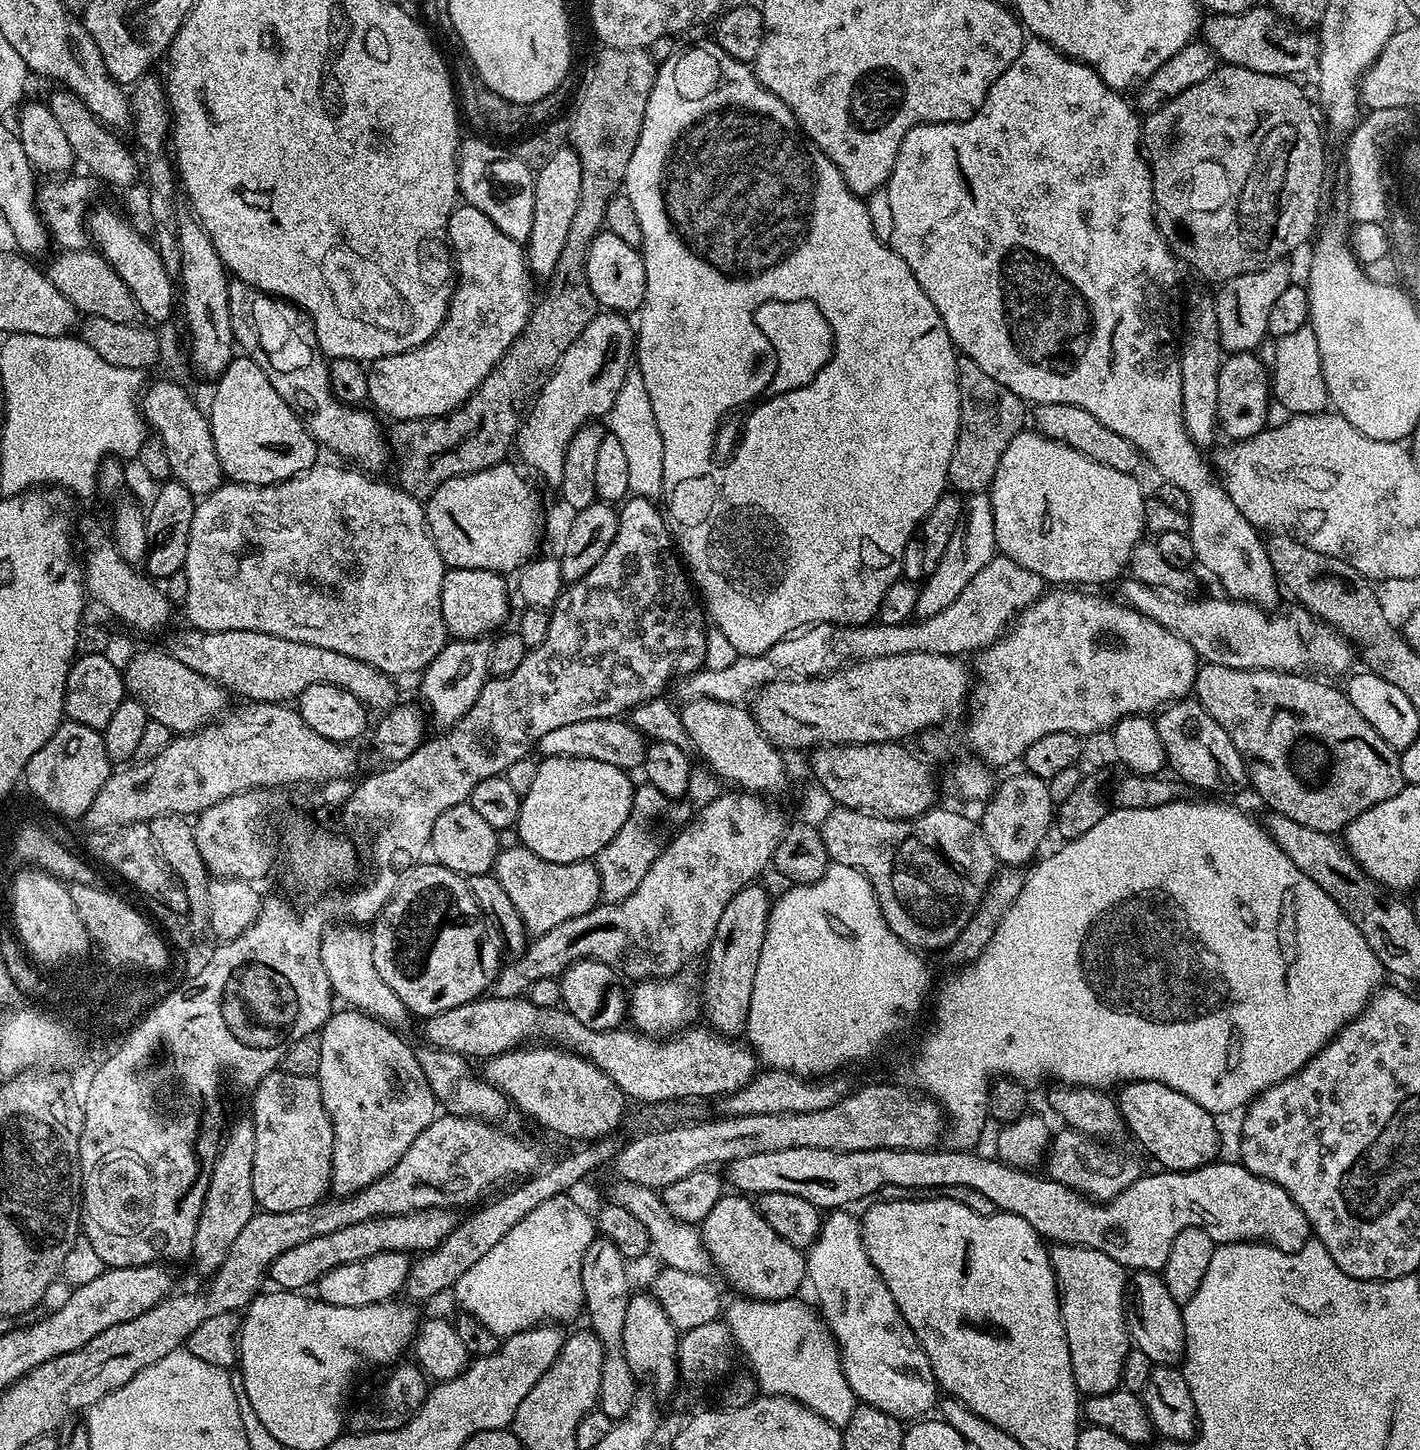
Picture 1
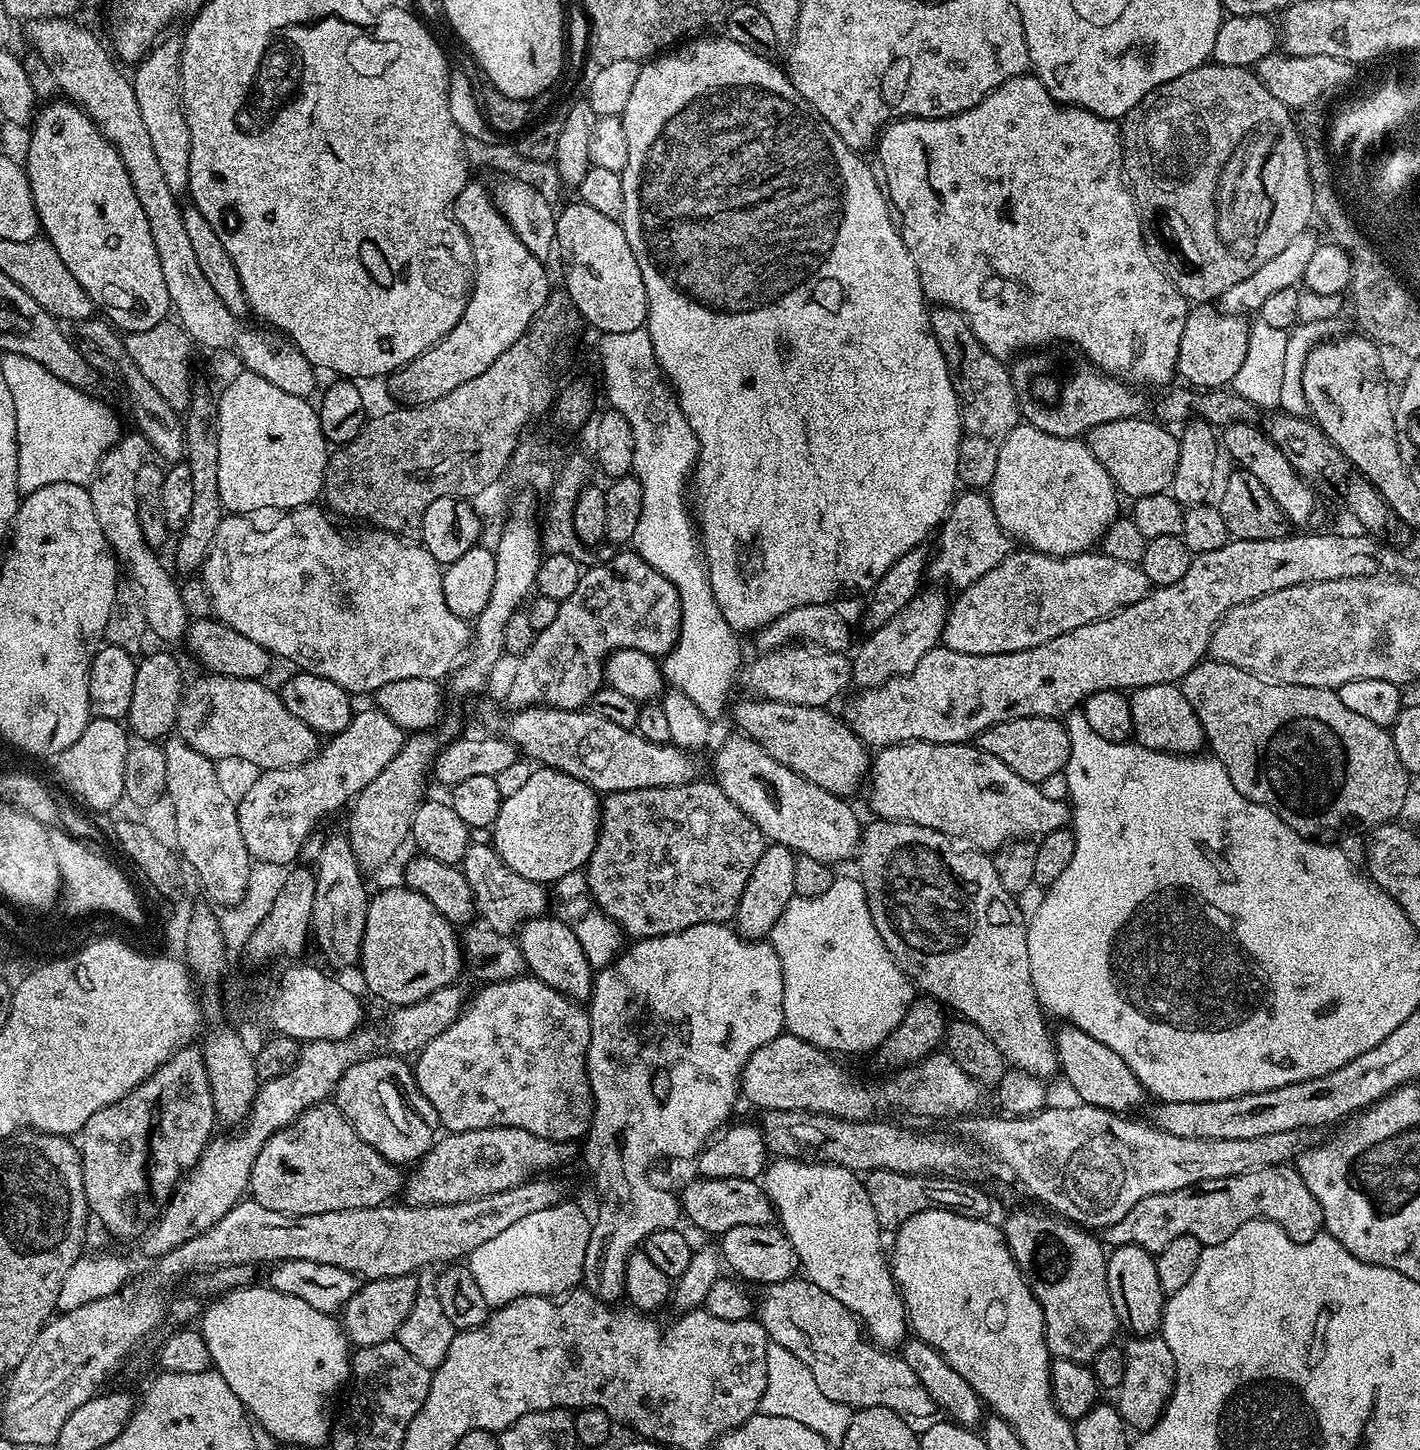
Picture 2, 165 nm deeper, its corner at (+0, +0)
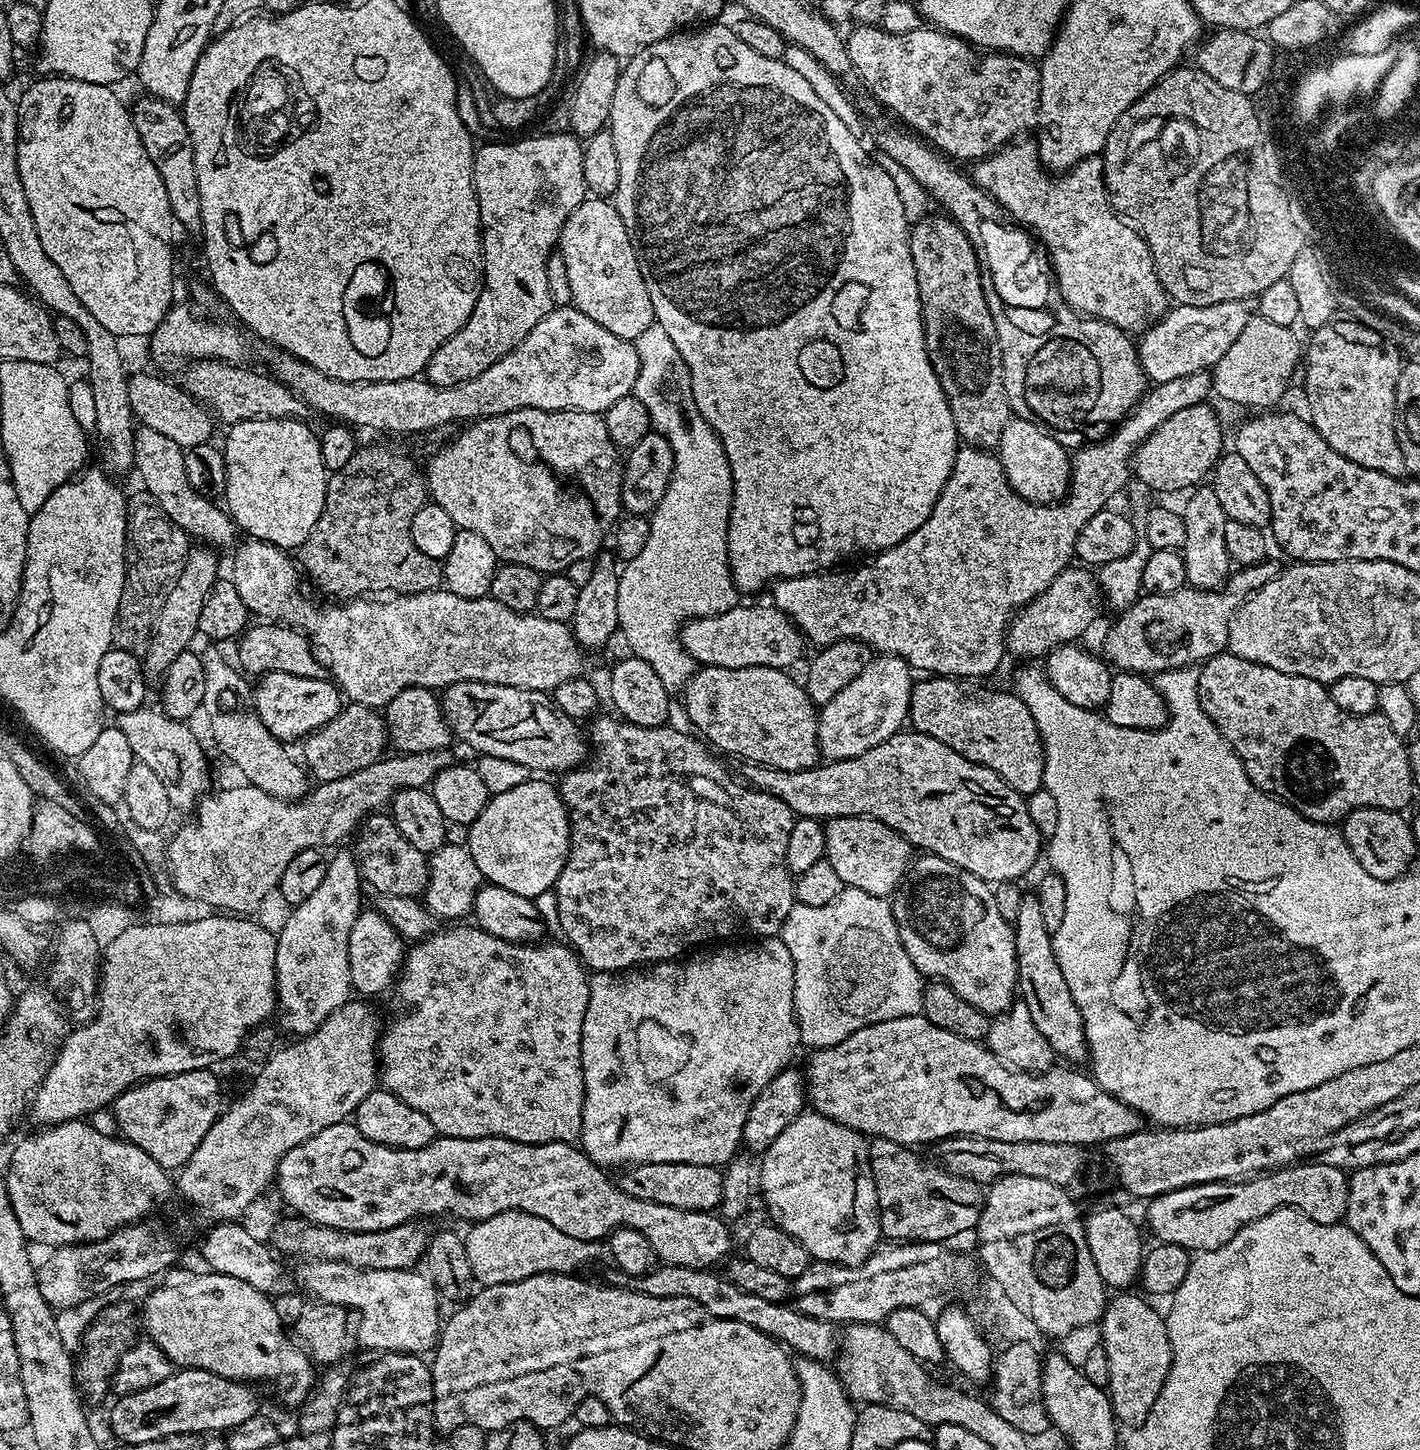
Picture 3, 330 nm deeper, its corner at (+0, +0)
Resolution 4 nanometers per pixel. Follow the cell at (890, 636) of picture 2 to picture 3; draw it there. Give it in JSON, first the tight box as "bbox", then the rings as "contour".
{"bbox":[816,655,913,762],"contour":[[[873,655],[866,670],[819,709],[816,725],[821,757],[828,762],[854,758],[901,731],[908,720],[913,683],[913,669],[902,658]]]}

